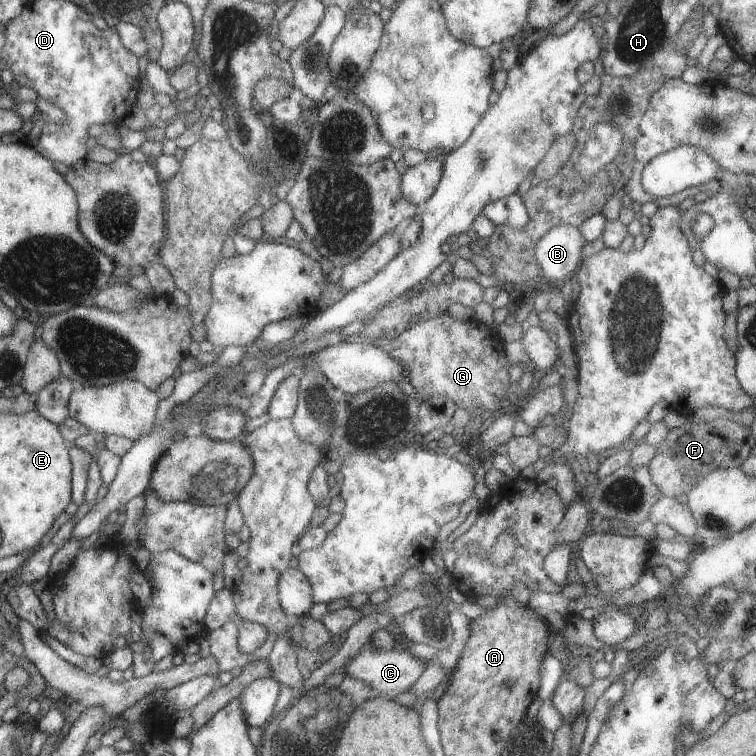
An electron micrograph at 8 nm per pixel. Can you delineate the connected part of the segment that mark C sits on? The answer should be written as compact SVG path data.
M370 646L367 650L361 648L351 660L348 660L342 672L350 678L366 682L373 690L377 690L380 696L394 699L411 688L411 684L419 678L425 667L424 661L415 658L404 648L395 647L389 651L381 651Z

